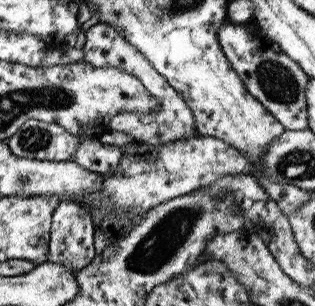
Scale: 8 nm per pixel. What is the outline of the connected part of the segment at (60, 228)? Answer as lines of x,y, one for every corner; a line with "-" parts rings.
60,201
52,213
49,245
48,261
63,264
74,274
83,270
84,266
98,256
95,248
95,228
89,212
78,203

